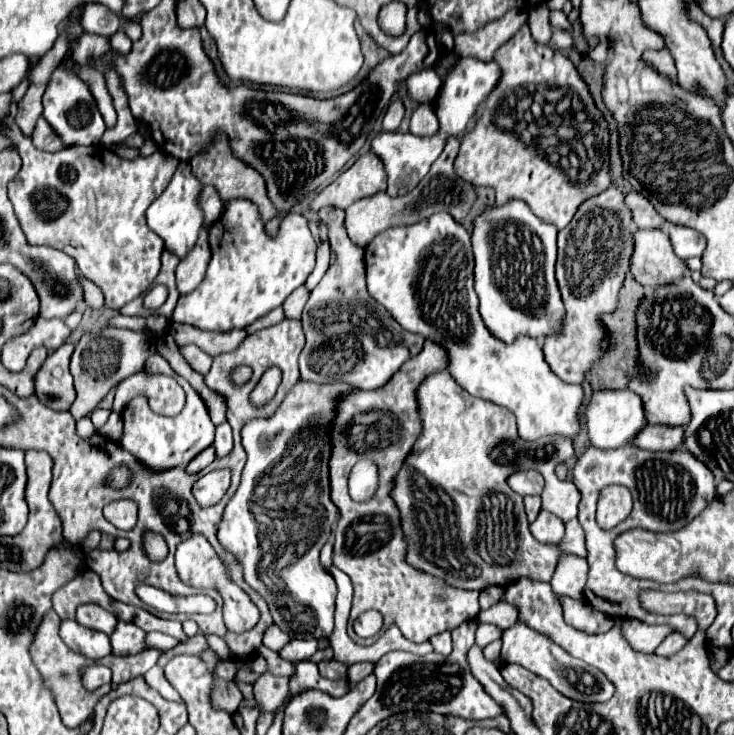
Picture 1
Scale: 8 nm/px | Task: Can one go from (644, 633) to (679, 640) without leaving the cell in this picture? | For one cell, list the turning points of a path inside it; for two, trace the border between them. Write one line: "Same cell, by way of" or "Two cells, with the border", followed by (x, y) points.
Two cells, with the border (655, 653), (657, 647), (663, 642), (663, 639), (665, 639), (666, 636), (672, 634), (672, 632), (677, 631)

